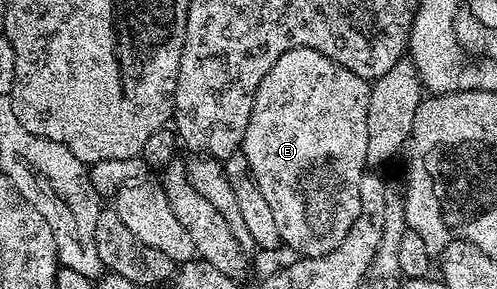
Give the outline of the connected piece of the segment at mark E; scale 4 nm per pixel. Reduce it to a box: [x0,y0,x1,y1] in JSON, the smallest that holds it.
[241,47,373,257]

